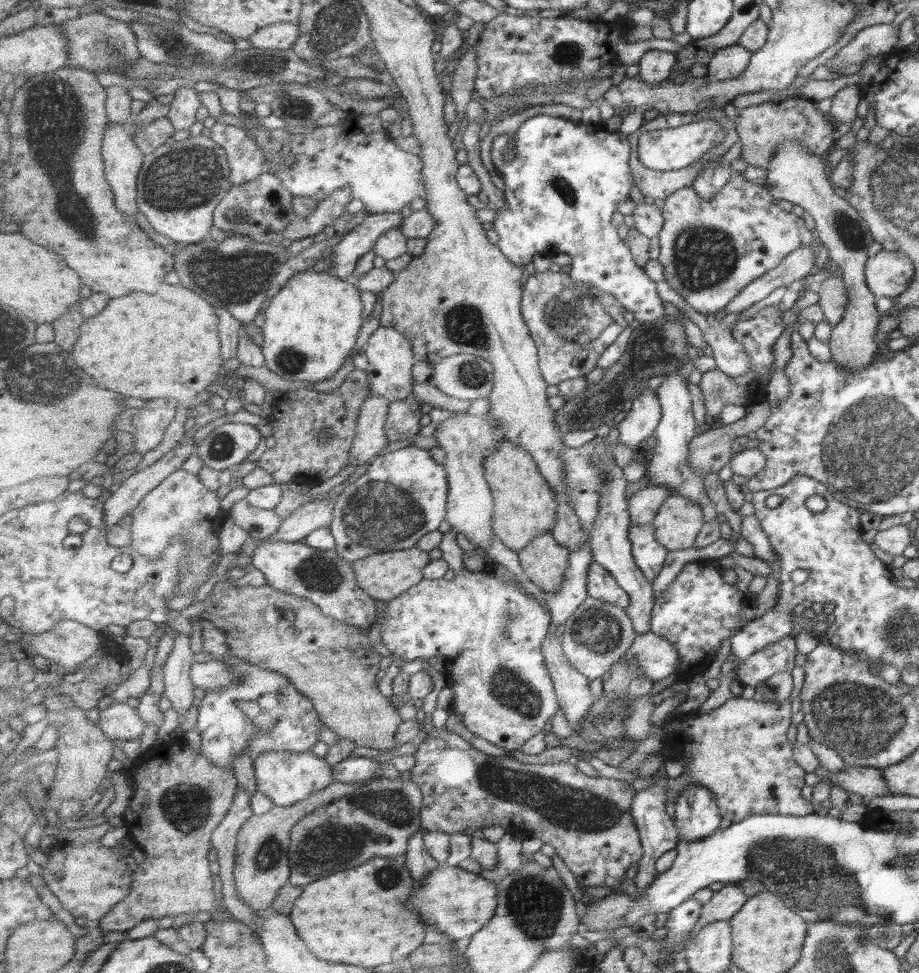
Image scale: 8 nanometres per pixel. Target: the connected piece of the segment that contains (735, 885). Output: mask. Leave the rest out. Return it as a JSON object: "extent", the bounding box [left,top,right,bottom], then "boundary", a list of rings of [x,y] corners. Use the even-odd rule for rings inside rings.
{"extent":[697,882,749,928],"boundary":[[[731,882],[718,892],[716,892],[709,902],[703,905],[702,913],[697,928],[702,928],[706,924],[717,922],[718,920],[730,920],[748,901],[749,895],[741,889],[738,882]]]}

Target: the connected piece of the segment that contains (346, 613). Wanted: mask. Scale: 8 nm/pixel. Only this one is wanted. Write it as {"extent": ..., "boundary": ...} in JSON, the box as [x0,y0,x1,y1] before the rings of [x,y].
{"extent":[251,541,379,629],"boundary":[[[263,541],[251,558],[252,567],[265,573],[269,585],[314,602],[333,620],[368,629],[379,616],[378,601],[358,585],[353,561],[343,558],[336,550],[319,550],[299,542]]]}

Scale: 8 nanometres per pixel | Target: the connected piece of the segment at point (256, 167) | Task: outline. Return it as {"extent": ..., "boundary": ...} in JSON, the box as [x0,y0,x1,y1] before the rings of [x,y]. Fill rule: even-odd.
{"extent":[207,120,266,184],"boundary":[[[219,120],[207,132],[214,142],[225,147],[229,166],[232,167],[232,184],[245,184],[261,176],[266,170],[264,151],[257,141],[247,136],[243,128]]]}

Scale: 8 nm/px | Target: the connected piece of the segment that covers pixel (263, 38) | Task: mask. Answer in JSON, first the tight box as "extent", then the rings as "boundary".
{"extent":[250,22,300,50],"boundary":[[[276,22],[260,28],[251,36],[250,42],[262,49],[289,50],[300,38],[300,26],[294,22]]]}

